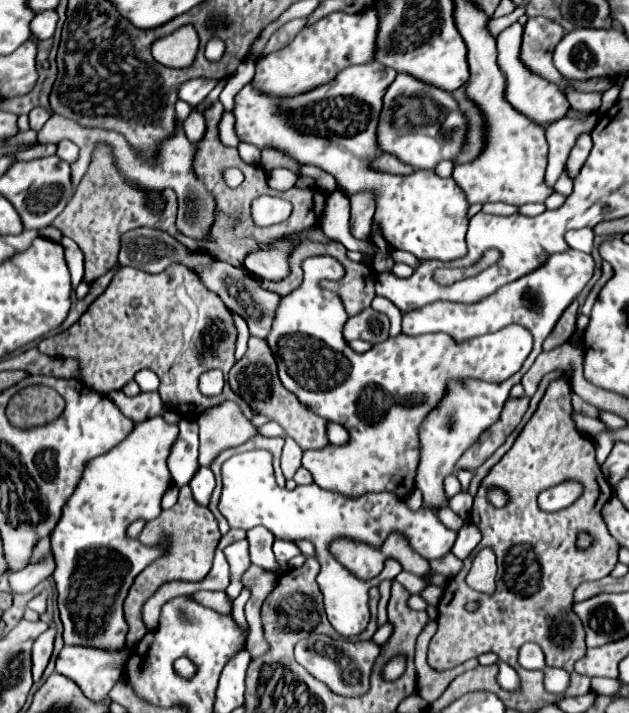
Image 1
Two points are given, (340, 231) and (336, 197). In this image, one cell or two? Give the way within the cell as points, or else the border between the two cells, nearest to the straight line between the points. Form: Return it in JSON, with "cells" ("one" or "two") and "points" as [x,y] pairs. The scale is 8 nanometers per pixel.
{"cells":"one","points":[[338,214]]}

